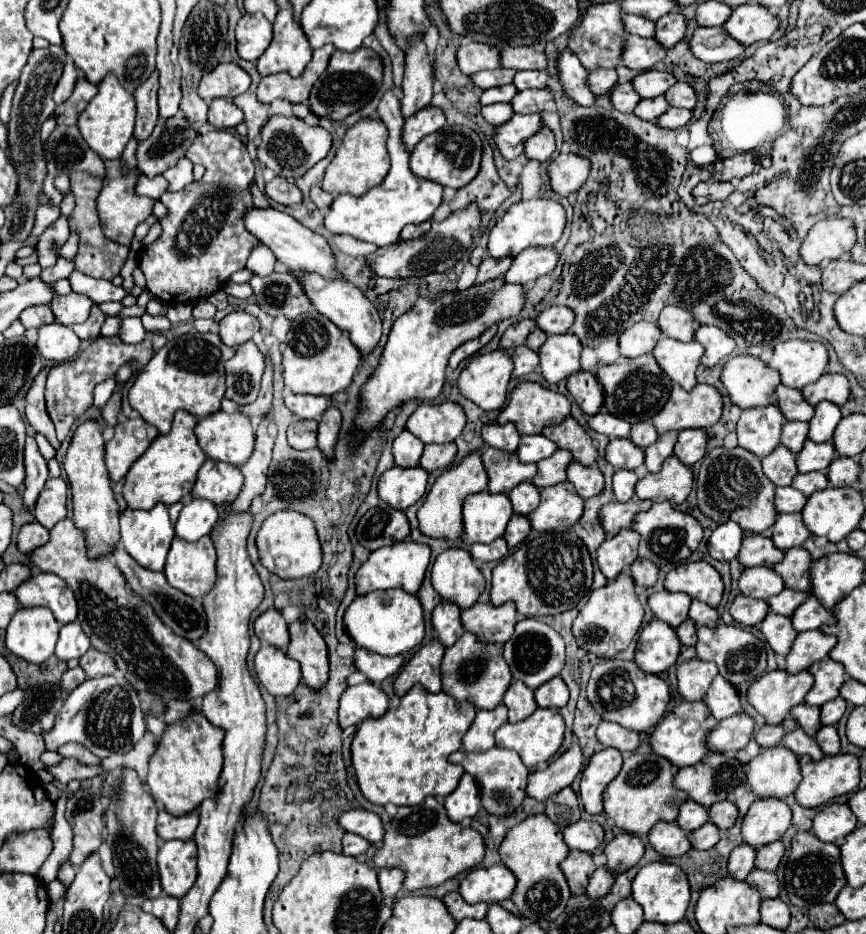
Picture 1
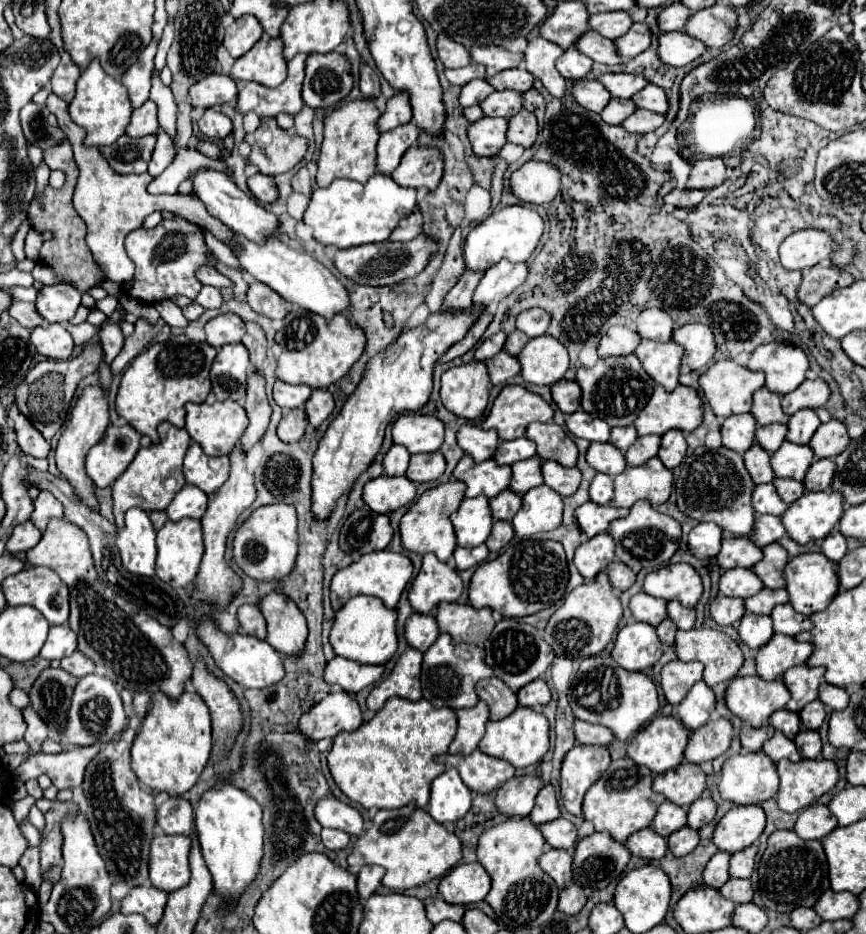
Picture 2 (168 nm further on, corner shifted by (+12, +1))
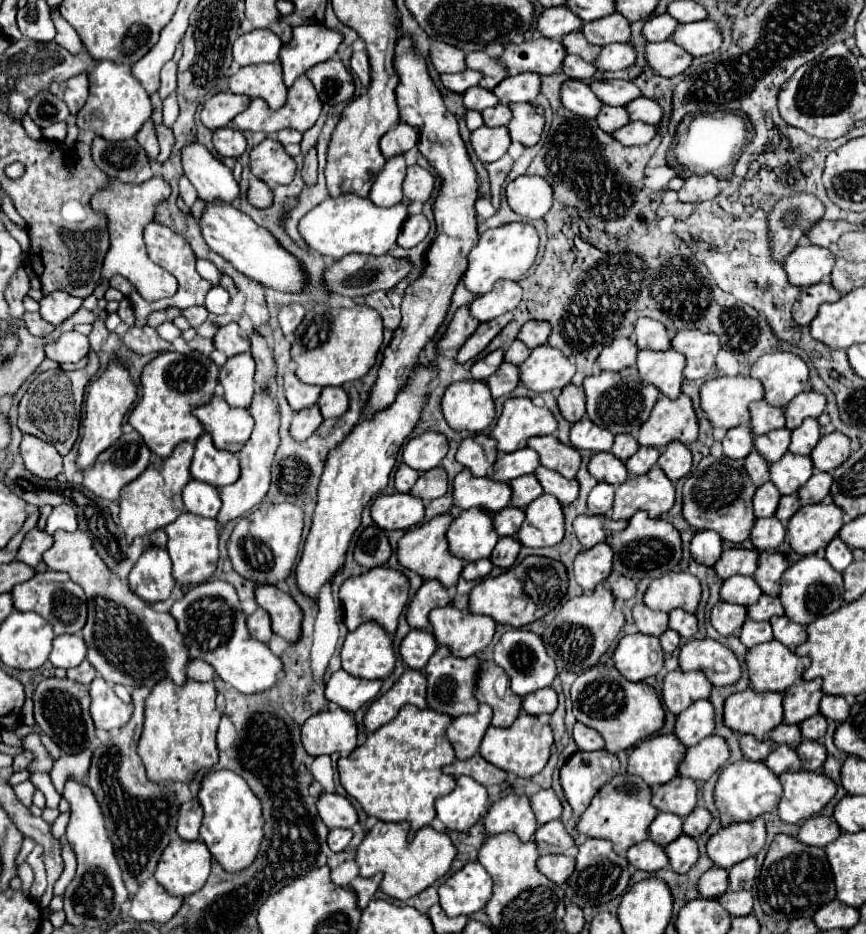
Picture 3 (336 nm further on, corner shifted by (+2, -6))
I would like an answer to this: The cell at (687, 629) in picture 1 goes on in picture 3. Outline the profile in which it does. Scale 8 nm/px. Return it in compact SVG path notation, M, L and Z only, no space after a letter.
M666 630L662 636L660 636L660 642L662 642L662 650L664 652L674 652L680 644L680 634L676 634L674 630Z

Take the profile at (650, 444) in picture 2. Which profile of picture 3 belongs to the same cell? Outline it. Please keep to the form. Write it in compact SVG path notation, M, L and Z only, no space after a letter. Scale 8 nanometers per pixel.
M640 446L640 450L626 460L626 468L630 474L634 476L640 476L640 474L646 474L660 458L660 448L654 448L654 446Z

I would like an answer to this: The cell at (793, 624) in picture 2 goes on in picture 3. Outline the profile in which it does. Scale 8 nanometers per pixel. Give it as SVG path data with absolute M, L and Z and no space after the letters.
M776 616L770 618L772 630L774 630L774 638L780 640L784 646L788 648L796 648L800 644L804 644L808 638L806 634L806 626L800 626L796 622L792 622L788 616Z

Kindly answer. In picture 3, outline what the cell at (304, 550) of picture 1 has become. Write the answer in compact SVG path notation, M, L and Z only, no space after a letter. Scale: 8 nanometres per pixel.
M292 504L262 506L246 514L244 518L240 518L228 542L228 554L230 554L234 570L246 580L252 580L256 584L276 586L284 582L290 576L298 556L298 544L302 536L302 518L304 518L304 512Z

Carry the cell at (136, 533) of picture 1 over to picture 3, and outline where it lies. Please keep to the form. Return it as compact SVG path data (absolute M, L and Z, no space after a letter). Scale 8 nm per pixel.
M144 546L142 556L128 574L128 584L134 594L146 602L162 602L174 588L172 562L166 548Z

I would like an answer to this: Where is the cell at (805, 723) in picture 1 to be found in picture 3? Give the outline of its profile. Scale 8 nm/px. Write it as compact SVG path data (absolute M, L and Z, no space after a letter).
M778 724L776 728L770 730L770 740L776 744L788 744L790 748L796 748L802 742L802 734L800 734L800 726L798 724Z

